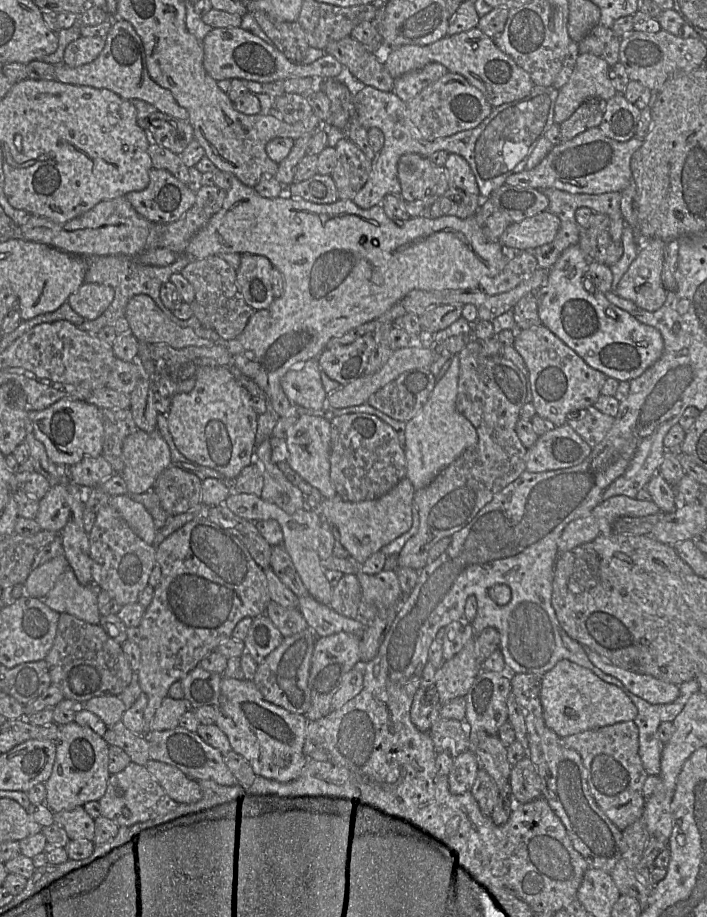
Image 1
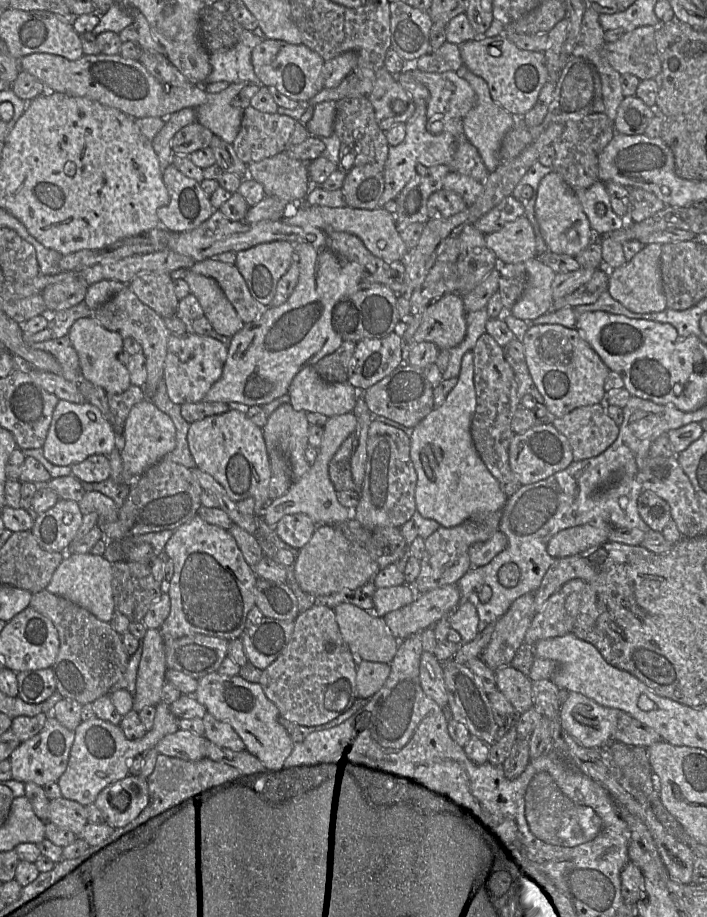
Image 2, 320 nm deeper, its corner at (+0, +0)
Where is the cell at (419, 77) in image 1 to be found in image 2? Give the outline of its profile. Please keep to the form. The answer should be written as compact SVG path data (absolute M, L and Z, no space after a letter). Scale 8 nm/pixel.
M445 42L438 50L417 59L416 69L427 73L456 72L463 65L459 46Z

